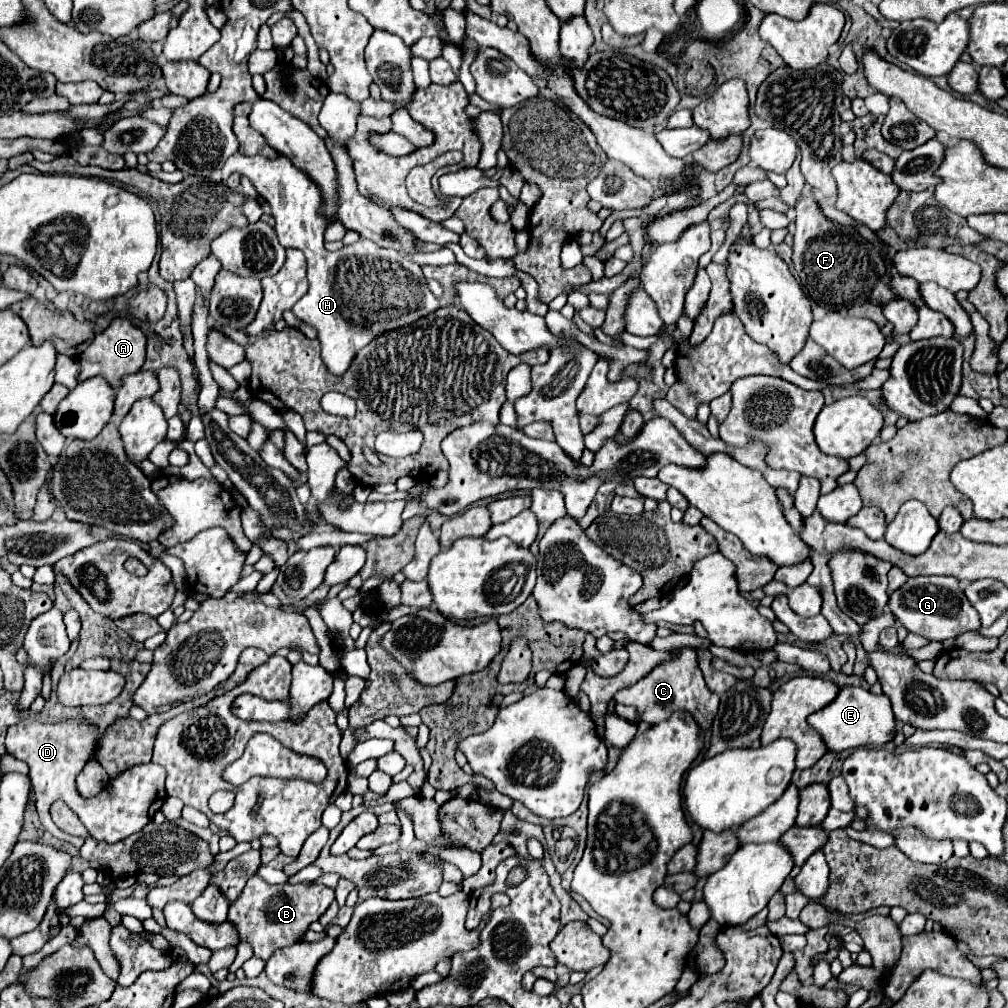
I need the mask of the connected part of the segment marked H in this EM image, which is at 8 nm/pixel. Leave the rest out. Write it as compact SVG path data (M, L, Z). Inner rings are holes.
M237 152L227 158L223 178L229 178L233 172L247 176L259 196L269 202L281 246L299 248L307 258L309 290L293 306L293 314L317 330L321 358L331 374L345 374L355 354L379 334L395 330L397 326L409 326L441 308L441 302L427 288L421 266L397 250L375 246L371 240L359 240L337 252L327 252L323 248L323 236L329 220L321 214L323 192L287 156L279 154L275 160L269 160Z

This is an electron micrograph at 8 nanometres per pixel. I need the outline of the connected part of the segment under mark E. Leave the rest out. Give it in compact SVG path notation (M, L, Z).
M861 686L843 688L831 704L813 712L807 722L821 734L829 752L843 752L859 746L883 746L895 736L895 716L891 712L891 700L885 694L875 696Z

